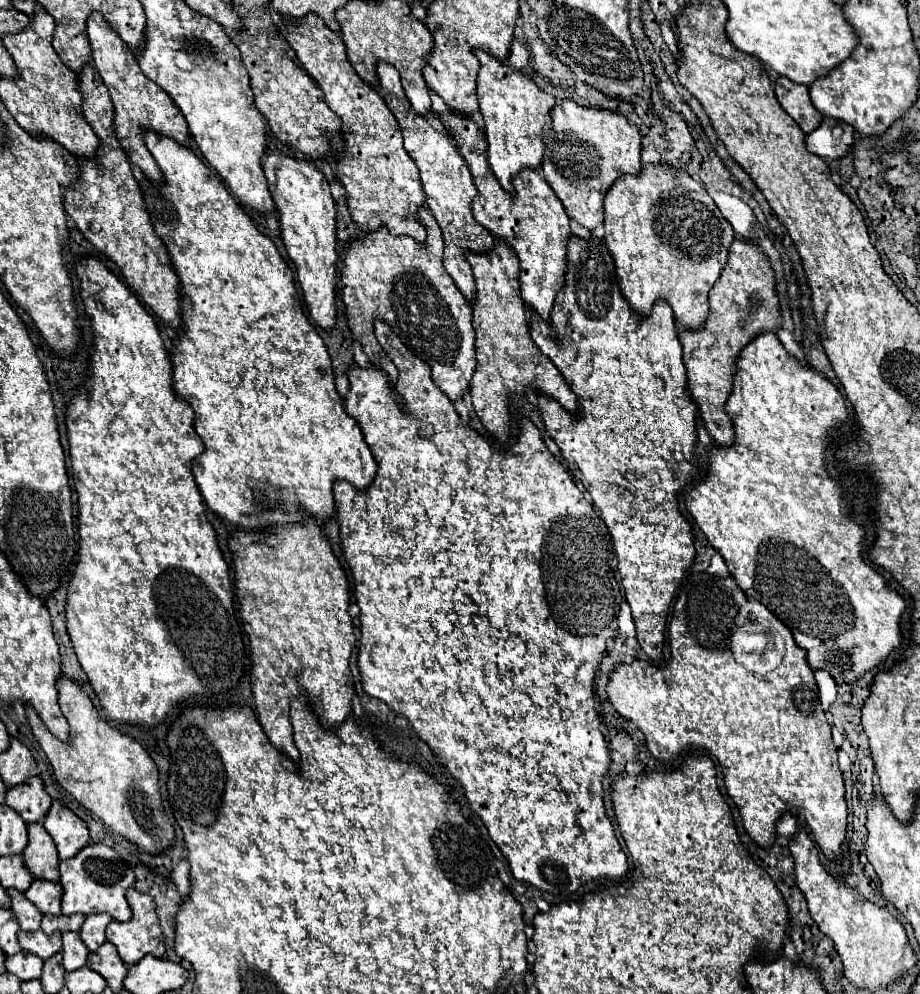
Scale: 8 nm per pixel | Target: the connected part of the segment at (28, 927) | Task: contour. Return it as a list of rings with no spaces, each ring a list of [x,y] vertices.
[[[8,889],[8,895],[12,899],[12,911],[18,915],[20,927],[24,931],[38,931],[40,929],[40,921],[42,921],[42,913],[40,909],[30,903],[22,891],[18,889]]]

